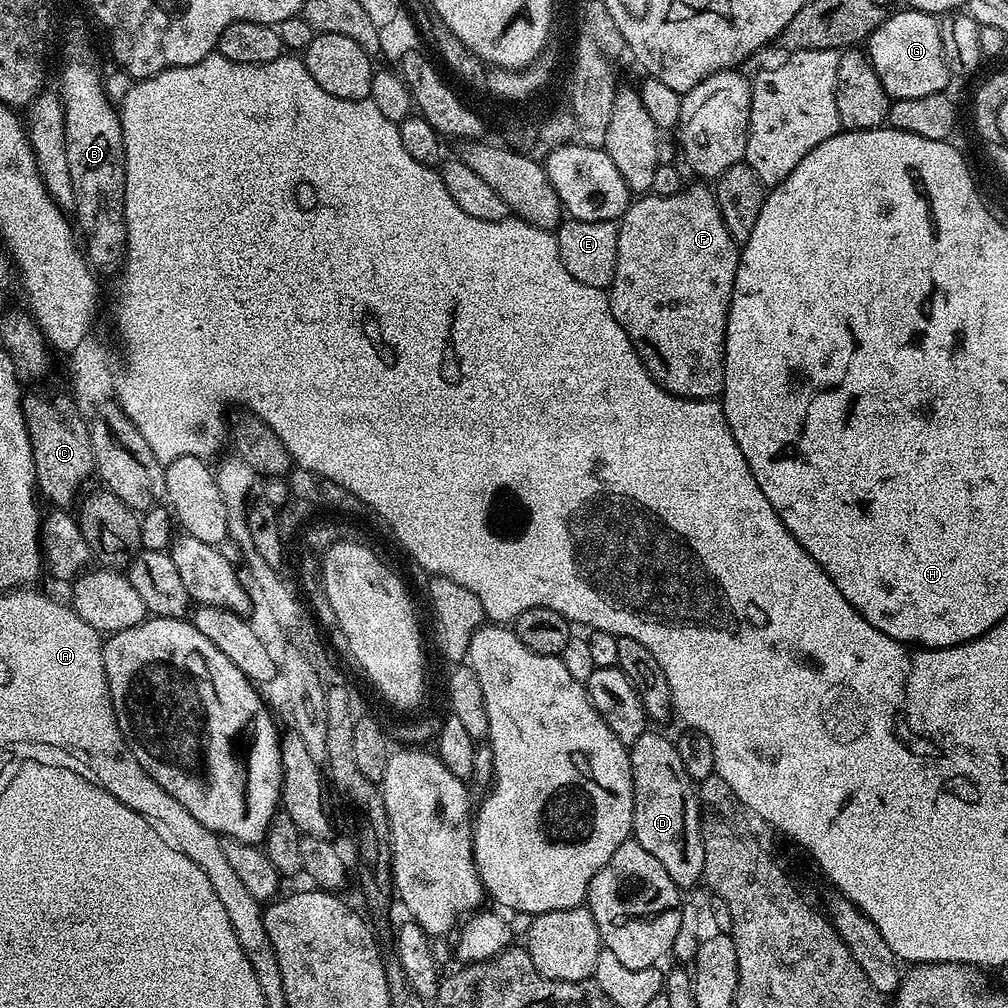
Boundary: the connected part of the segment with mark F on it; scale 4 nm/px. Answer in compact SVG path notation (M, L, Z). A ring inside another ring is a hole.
M689 186L670 197L644 194L629 203L627 210L618 221L618 227L620 229L618 262L614 270L612 287L607 289L610 310L618 326L626 330L630 342L636 347L636 353L644 363L644 369L661 388L665 388L673 396L682 396L690 400L710 400L719 397L724 390L724 322L728 319L734 278L740 265L740 248L728 233L726 222L722 222L722 214L716 205L715 195L709 189L707 192L704 188L689 188Z

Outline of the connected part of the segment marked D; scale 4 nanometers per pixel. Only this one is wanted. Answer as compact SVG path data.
M645 730L642 738L630 746L632 767L632 836L666 866L666 874L681 890L701 883L706 862L700 829L700 797L697 785L686 774L675 743L660 732Z

